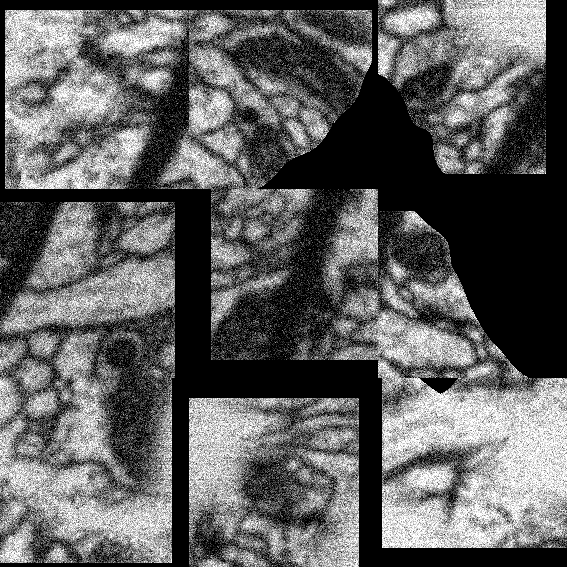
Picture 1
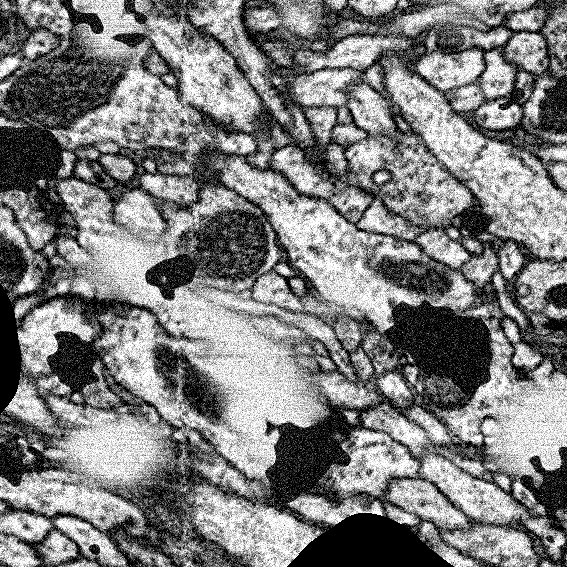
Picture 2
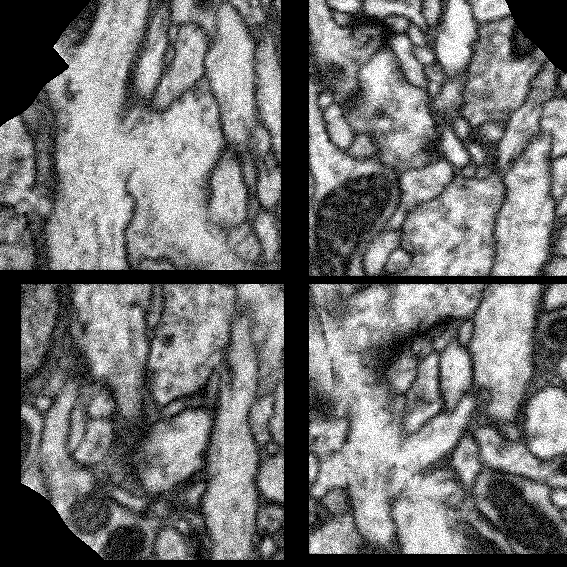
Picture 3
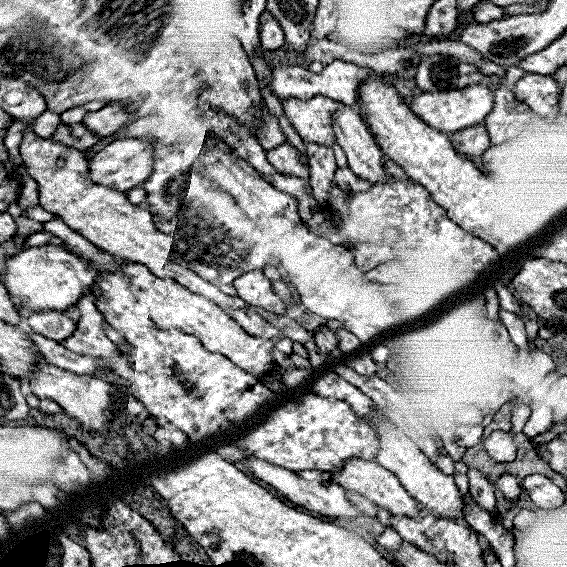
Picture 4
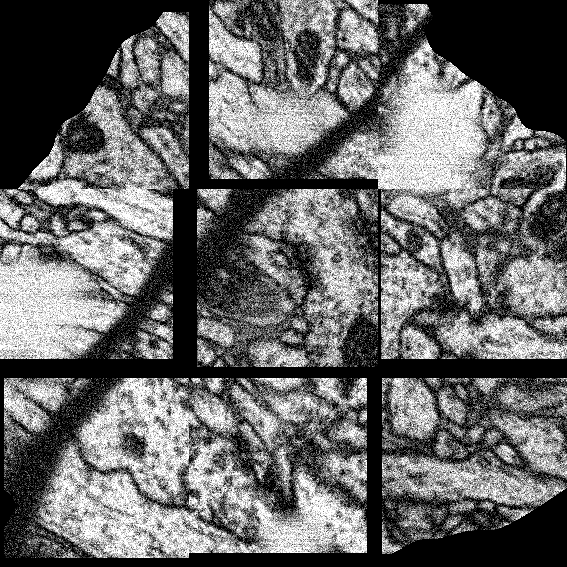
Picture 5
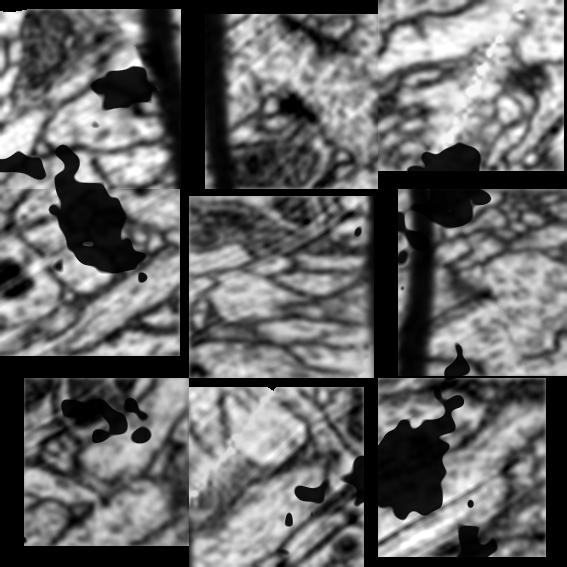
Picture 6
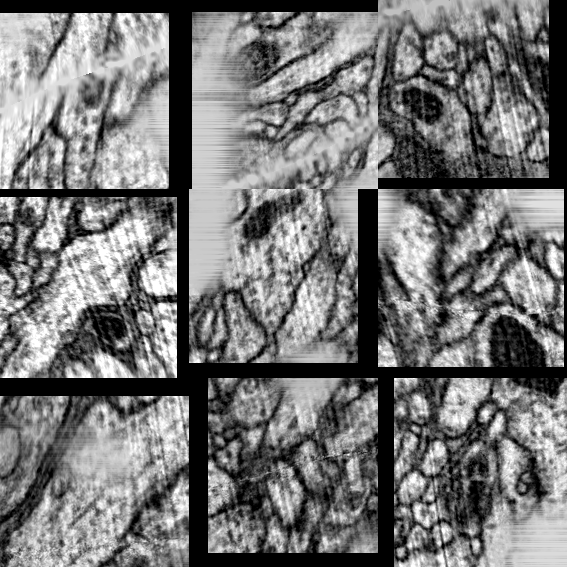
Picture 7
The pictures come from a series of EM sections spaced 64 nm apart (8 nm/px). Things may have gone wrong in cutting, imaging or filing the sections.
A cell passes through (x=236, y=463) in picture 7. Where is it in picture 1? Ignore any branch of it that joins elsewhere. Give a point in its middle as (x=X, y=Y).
(x=31, y=443)

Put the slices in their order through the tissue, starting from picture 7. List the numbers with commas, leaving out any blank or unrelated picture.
7, 5, 6, 3, 1, 4, 2

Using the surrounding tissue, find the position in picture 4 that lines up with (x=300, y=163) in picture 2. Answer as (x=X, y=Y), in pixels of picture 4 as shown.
(x=307, y=198)

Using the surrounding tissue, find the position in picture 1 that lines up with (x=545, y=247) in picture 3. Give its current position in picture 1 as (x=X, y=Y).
(x=15, y=331)

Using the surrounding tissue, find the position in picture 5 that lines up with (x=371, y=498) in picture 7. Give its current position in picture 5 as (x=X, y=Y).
(x=518, y=203)

